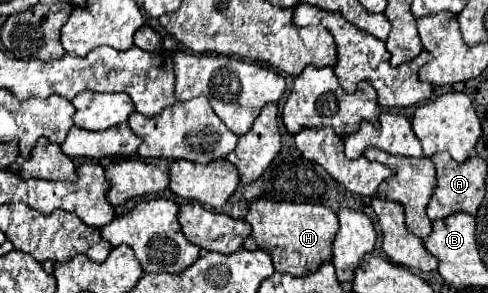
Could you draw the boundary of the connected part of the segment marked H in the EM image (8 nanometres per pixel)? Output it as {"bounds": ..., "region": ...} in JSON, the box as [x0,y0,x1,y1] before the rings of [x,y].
{"bounds":[245,197,339,275],"region":[[[265,197],[253,199],[245,219],[251,223],[251,235],[245,239],[245,249],[263,249],[271,255],[275,271],[291,275],[309,275],[321,263],[331,261],[331,243],[339,229],[333,209],[317,203],[285,203]]]}

